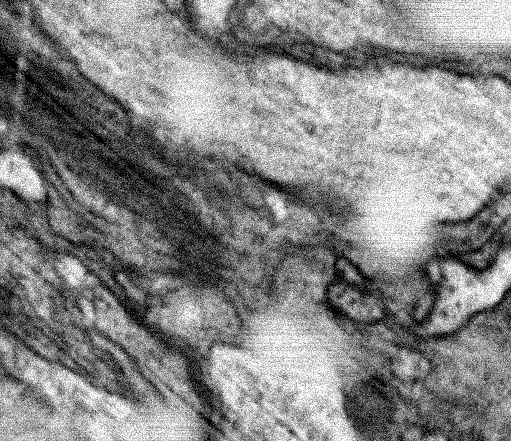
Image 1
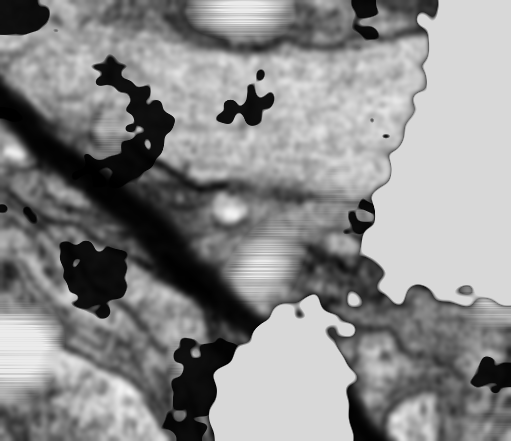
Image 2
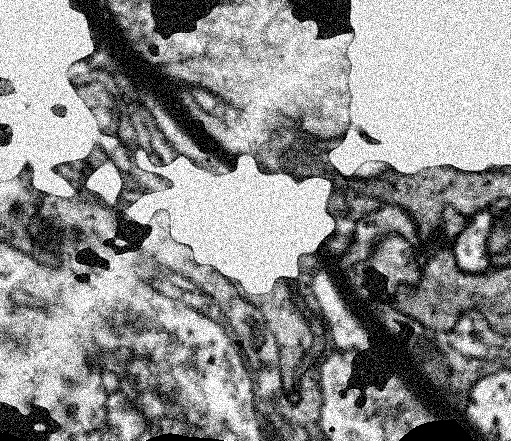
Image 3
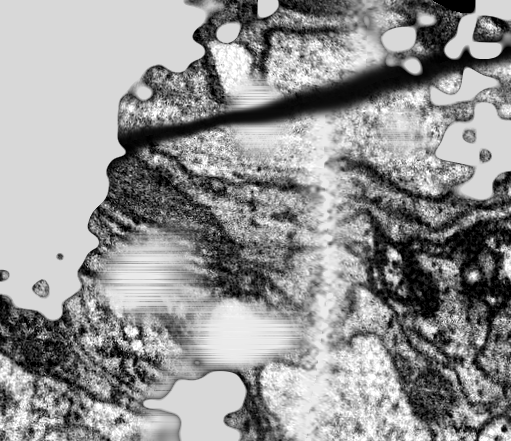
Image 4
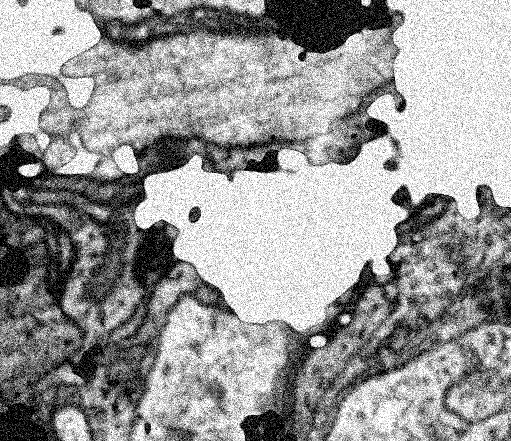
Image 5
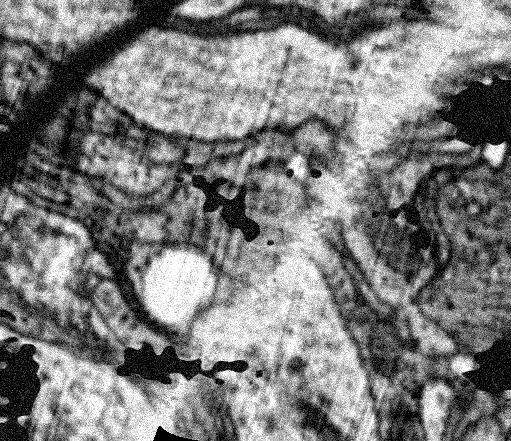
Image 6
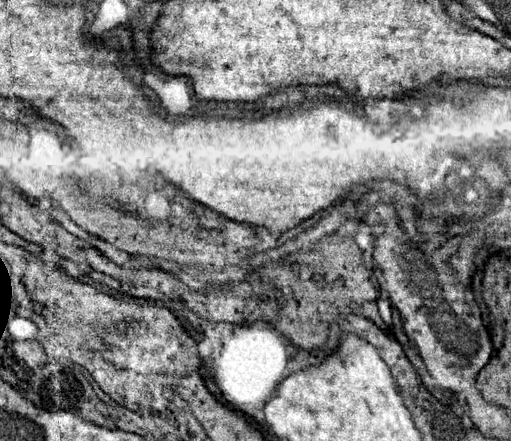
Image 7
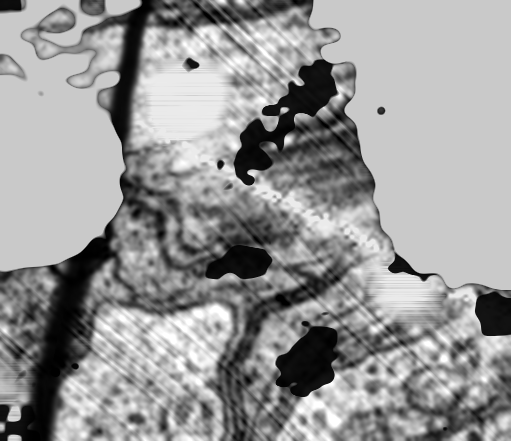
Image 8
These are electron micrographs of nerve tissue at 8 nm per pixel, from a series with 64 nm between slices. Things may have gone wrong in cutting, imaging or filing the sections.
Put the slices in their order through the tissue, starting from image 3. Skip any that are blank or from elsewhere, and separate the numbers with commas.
3, 2, 8, 1, 4, 5, 6, 7

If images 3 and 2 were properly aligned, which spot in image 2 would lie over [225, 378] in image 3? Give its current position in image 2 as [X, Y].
[141, 434]

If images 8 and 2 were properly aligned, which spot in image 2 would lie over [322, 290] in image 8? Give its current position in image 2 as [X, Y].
[151, 274]

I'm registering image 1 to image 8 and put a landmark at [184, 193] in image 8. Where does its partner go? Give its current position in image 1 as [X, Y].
[277, 243]

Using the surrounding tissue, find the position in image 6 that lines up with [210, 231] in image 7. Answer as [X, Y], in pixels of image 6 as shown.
[133, 140]

